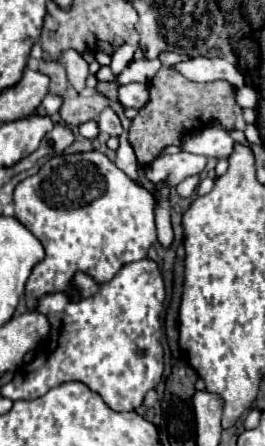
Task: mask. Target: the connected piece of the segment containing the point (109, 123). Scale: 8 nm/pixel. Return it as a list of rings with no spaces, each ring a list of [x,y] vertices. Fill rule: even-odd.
[[[113,108],[103,110],[101,116],[99,116],[99,122],[97,122],[97,124],[99,124],[99,130],[105,132],[105,134],[109,134],[109,136],[119,136],[119,134],[123,132],[123,128],[121,128],[121,120],[119,120],[119,116],[115,114]]]

